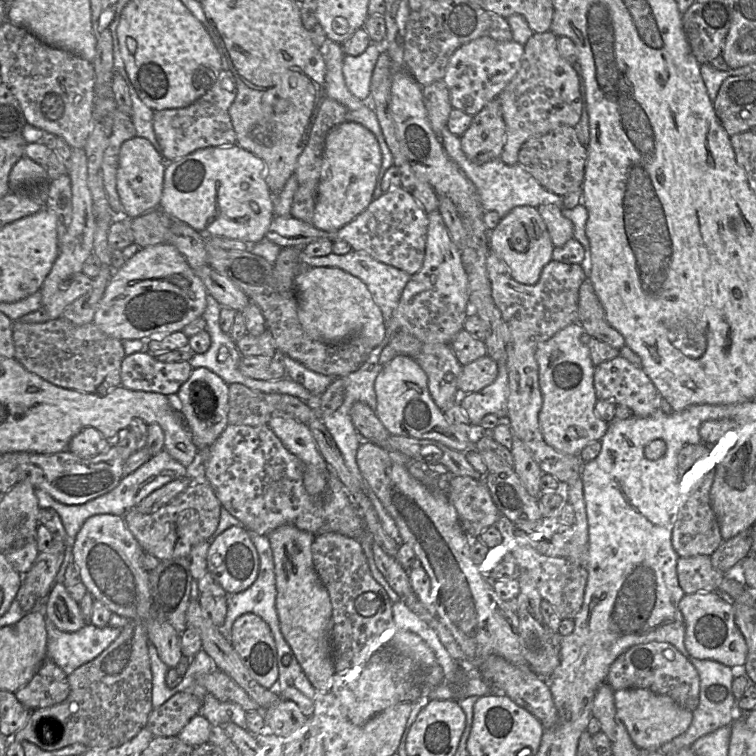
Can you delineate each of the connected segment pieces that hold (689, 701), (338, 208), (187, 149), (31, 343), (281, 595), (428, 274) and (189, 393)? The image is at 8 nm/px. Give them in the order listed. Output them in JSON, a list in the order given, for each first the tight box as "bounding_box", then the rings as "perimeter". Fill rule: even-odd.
[{"bounding_box":[607,641,699,711],"perimeter":[[[651,641],[623,650],[610,666],[607,683],[614,691],[645,688],[657,694],[667,695],[690,711],[694,711],[699,704],[699,674],[694,665],[668,642]]]},{"bounding_box":[312,122,382,232],"perimeter":[[[344,122],[332,128],[325,141],[312,225],[334,232],[353,221],[373,201],[382,164],[375,135],[359,123]]]},{"bounding_box":[154,70,236,161],"perimeter":[[[222,70],[210,90],[193,104],[185,108],[154,111],[154,132],[164,159],[173,161],[201,148],[236,144],[236,133],[229,114],[236,94],[233,74]]]},{"bounding_box":[13,317,125,395],"perimeter":[[[59,317],[42,323],[13,323],[15,358],[30,372],[44,380],[66,389],[105,395],[121,386],[121,365],[125,358],[122,341],[106,335],[94,323],[75,325]]]},{"bounding_box":[267,524,337,693],"perimeter":[[[285,524],[270,532],[267,538],[273,555],[277,591],[276,610],[282,635],[289,644],[312,686],[319,693],[329,692],[337,674],[331,643],[332,605],[329,594],[319,579],[313,565],[311,547],[315,536],[293,525]]]},{"bounding_box":[393,210,468,344],"perimeter":[[[439,210],[429,214],[426,235],[426,250],[421,269],[411,276],[406,284],[393,316],[400,330],[406,330],[423,343],[451,344],[456,334],[464,328],[467,317],[468,278],[462,263],[462,254],[453,242]]]},{"bounding_box":[175,367,229,469],"perimeter":[[[205,367],[192,370],[188,380],[183,383],[176,394],[175,403],[184,423],[192,433],[192,439],[201,456],[205,469],[206,461],[211,454],[211,446],[228,425],[229,386],[217,374]]]}]

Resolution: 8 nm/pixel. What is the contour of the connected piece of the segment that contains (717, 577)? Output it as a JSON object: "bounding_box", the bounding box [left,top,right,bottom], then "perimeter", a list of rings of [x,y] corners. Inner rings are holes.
{"bounding_box":[676,555,725,594],"perimeter":[[[708,555],[679,556],[676,571],[685,594],[717,591],[725,575],[713,567]]]}

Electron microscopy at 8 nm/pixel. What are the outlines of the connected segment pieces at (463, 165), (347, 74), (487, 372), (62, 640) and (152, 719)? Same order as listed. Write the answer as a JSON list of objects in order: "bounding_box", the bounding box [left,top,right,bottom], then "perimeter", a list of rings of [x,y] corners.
[{"bounding_box":[440,127,563,218],"perimeter":[[[444,127],[440,141],[446,153],[457,163],[465,175],[475,185],[484,211],[496,211],[501,218],[518,206],[539,207],[542,204],[557,204],[562,207],[563,197],[550,192],[527,172],[521,165],[507,165],[500,158],[478,165],[472,162],[461,148],[461,139]]]},{"bounding_box":[343,43,382,101],"perimeter":[[[371,43],[358,56],[346,55],[343,59],[343,76],[348,90],[361,101],[370,100],[370,84],[382,45]]]},{"bounding_box":[457,354,498,395],"perimeter":[[[487,354],[462,366],[457,380],[458,392],[466,395],[490,385],[498,375],[498,364]]]},{"bounding_box":[46,613,129,676],"perimeter":[[[111,613],[106,627],[98,628],[90,623],[76,632],[64,632],[46,617],[47,657],[69,676],[108,648],[128,622],[129,619]]]},{"bounding_box":[146,692,202,737],"perimeter":[[[179,692],[152,710],[146,728],[154,737],[173,737],[199,714],[202,701],[192,693]]]}]

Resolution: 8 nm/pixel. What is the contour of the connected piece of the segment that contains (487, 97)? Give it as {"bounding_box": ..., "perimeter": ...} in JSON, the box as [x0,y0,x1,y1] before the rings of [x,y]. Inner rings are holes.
{"bounding_box":[442,36,524,116],"perimeter":[[[488,36],[459,47],[450,57],[442,80],[449,89],[452,107],[471,116],[479,113],[518,73],[523,53],[524,45],[514,40],[499,41]]]}

